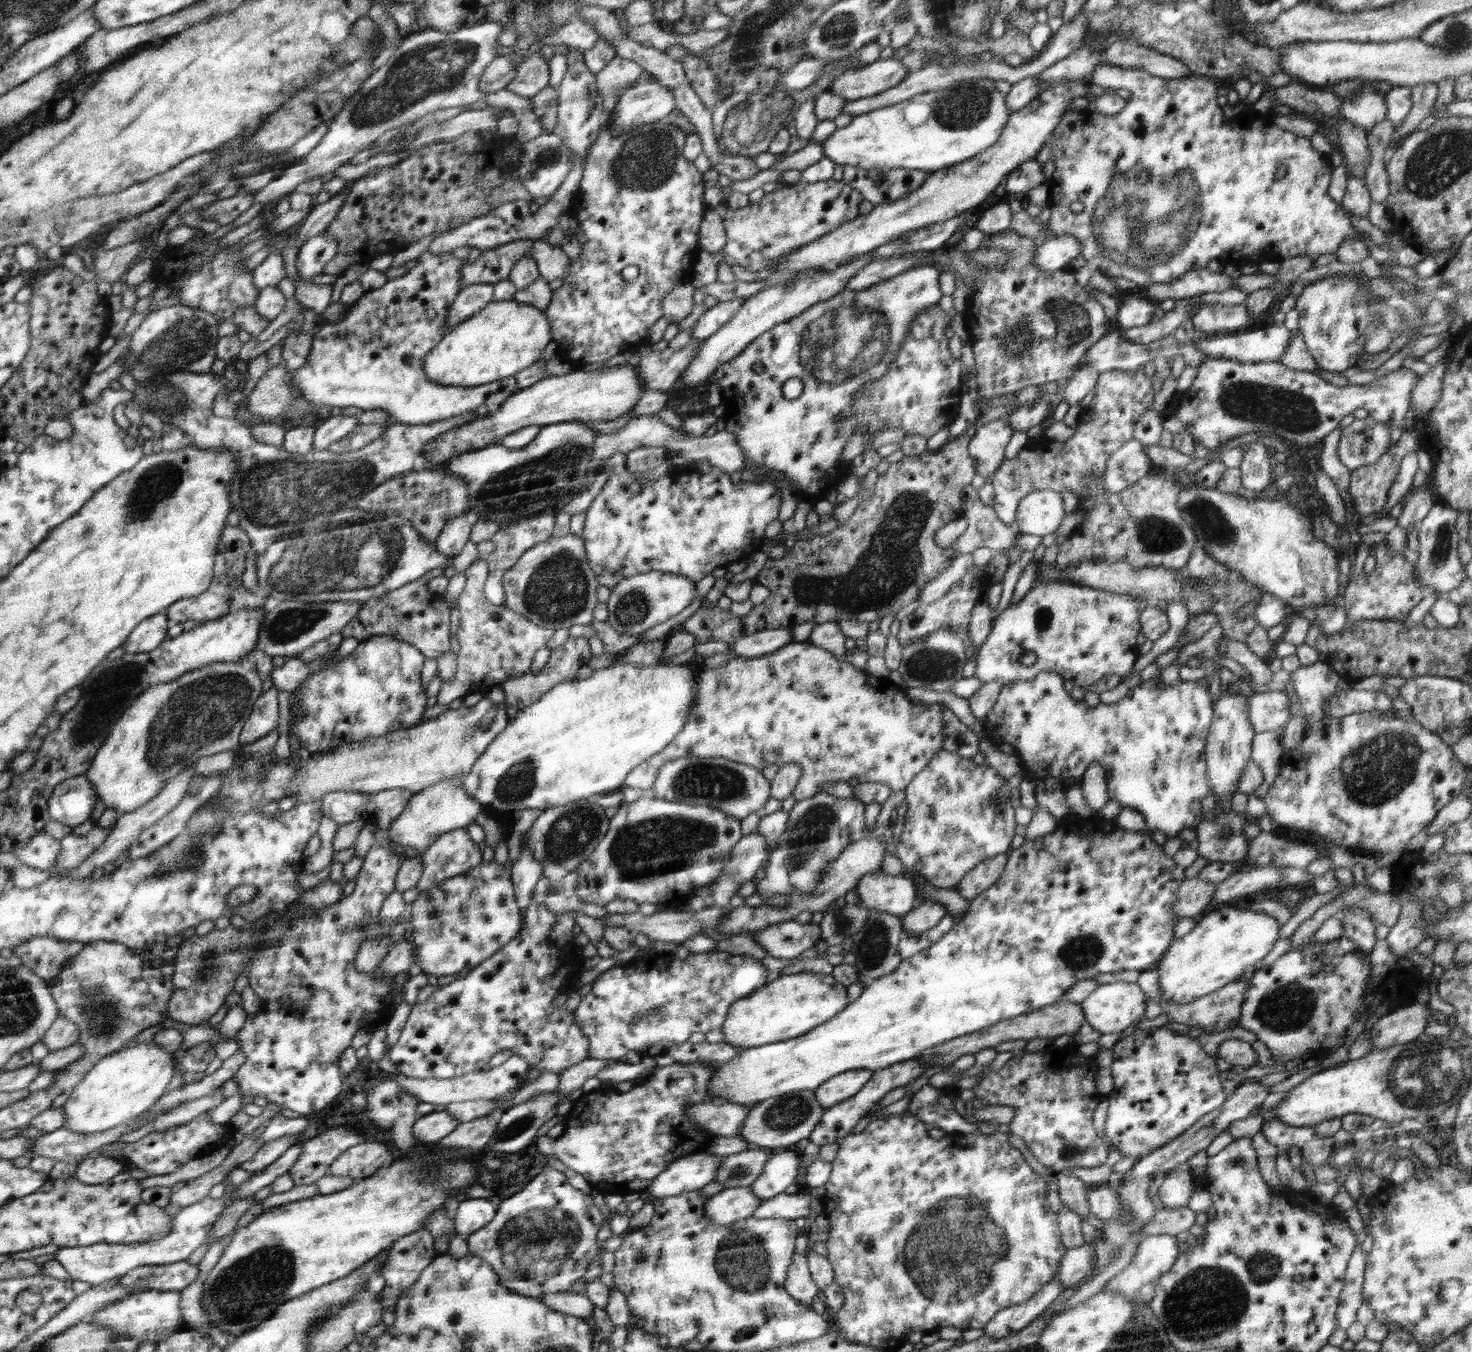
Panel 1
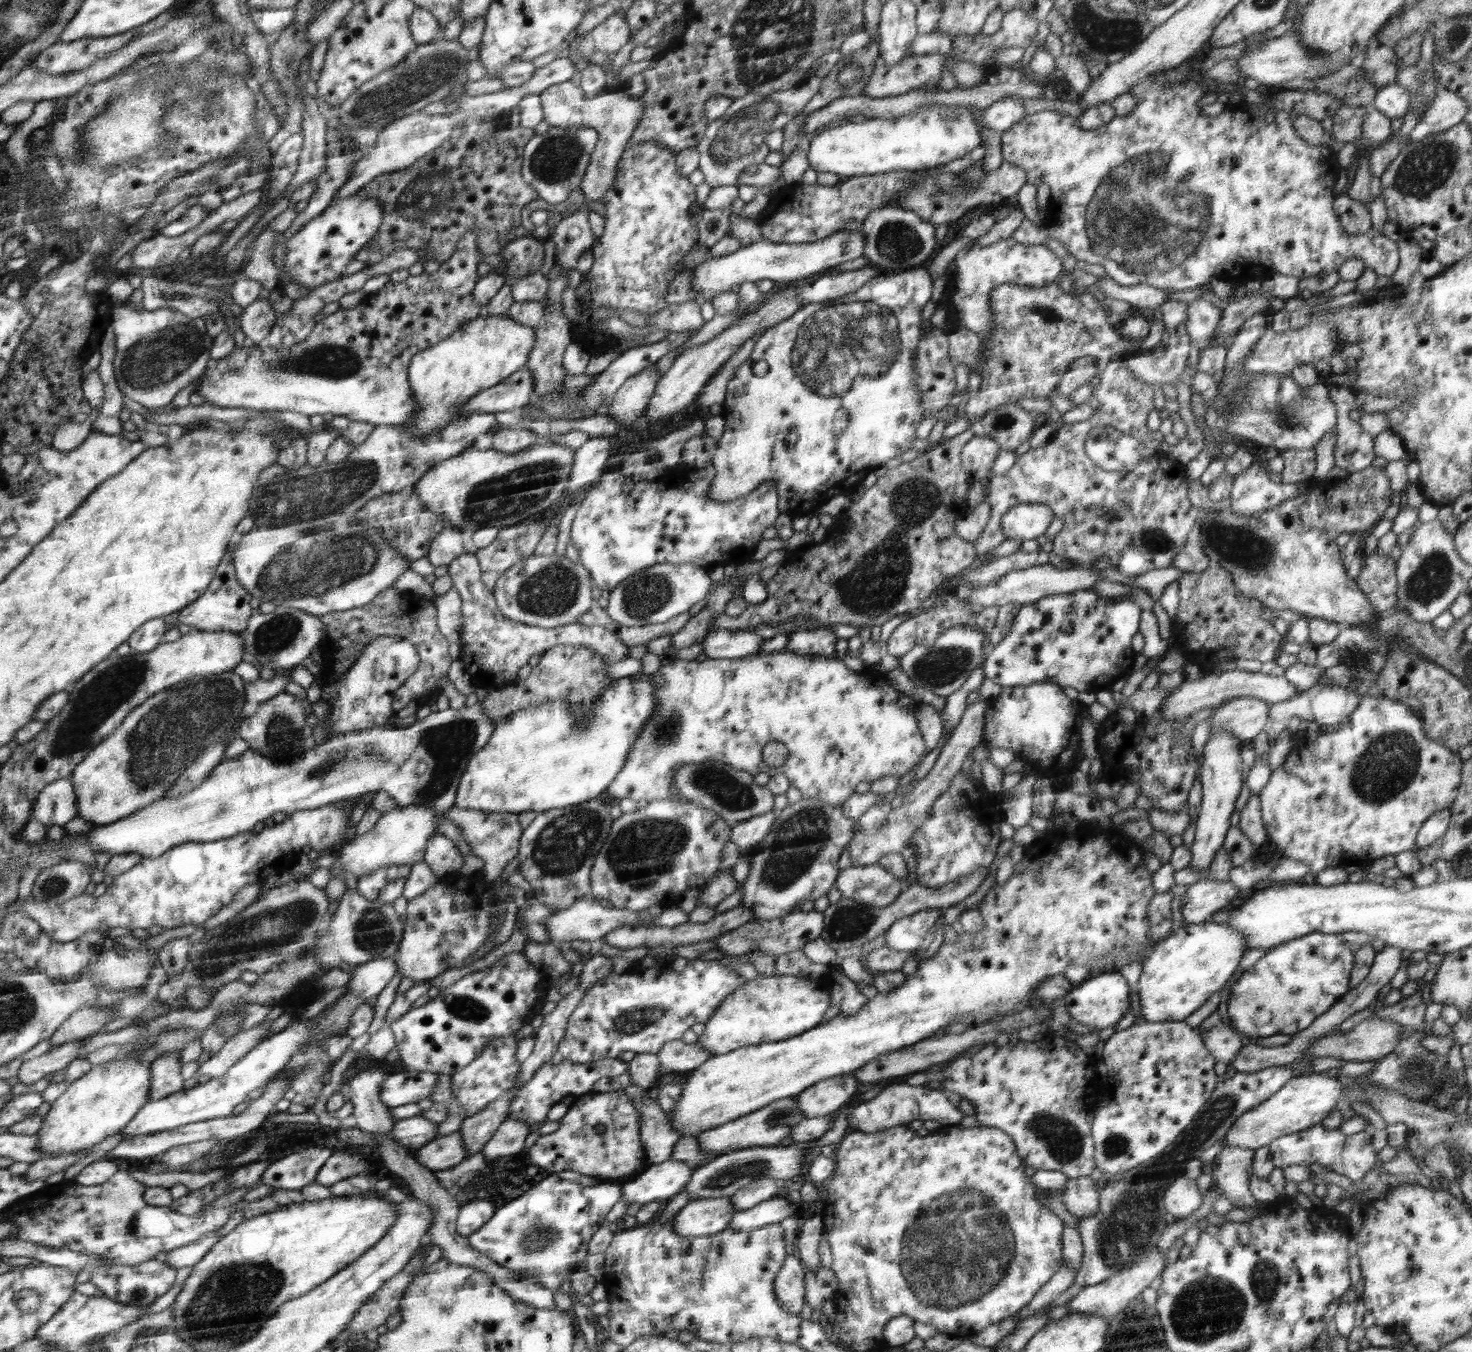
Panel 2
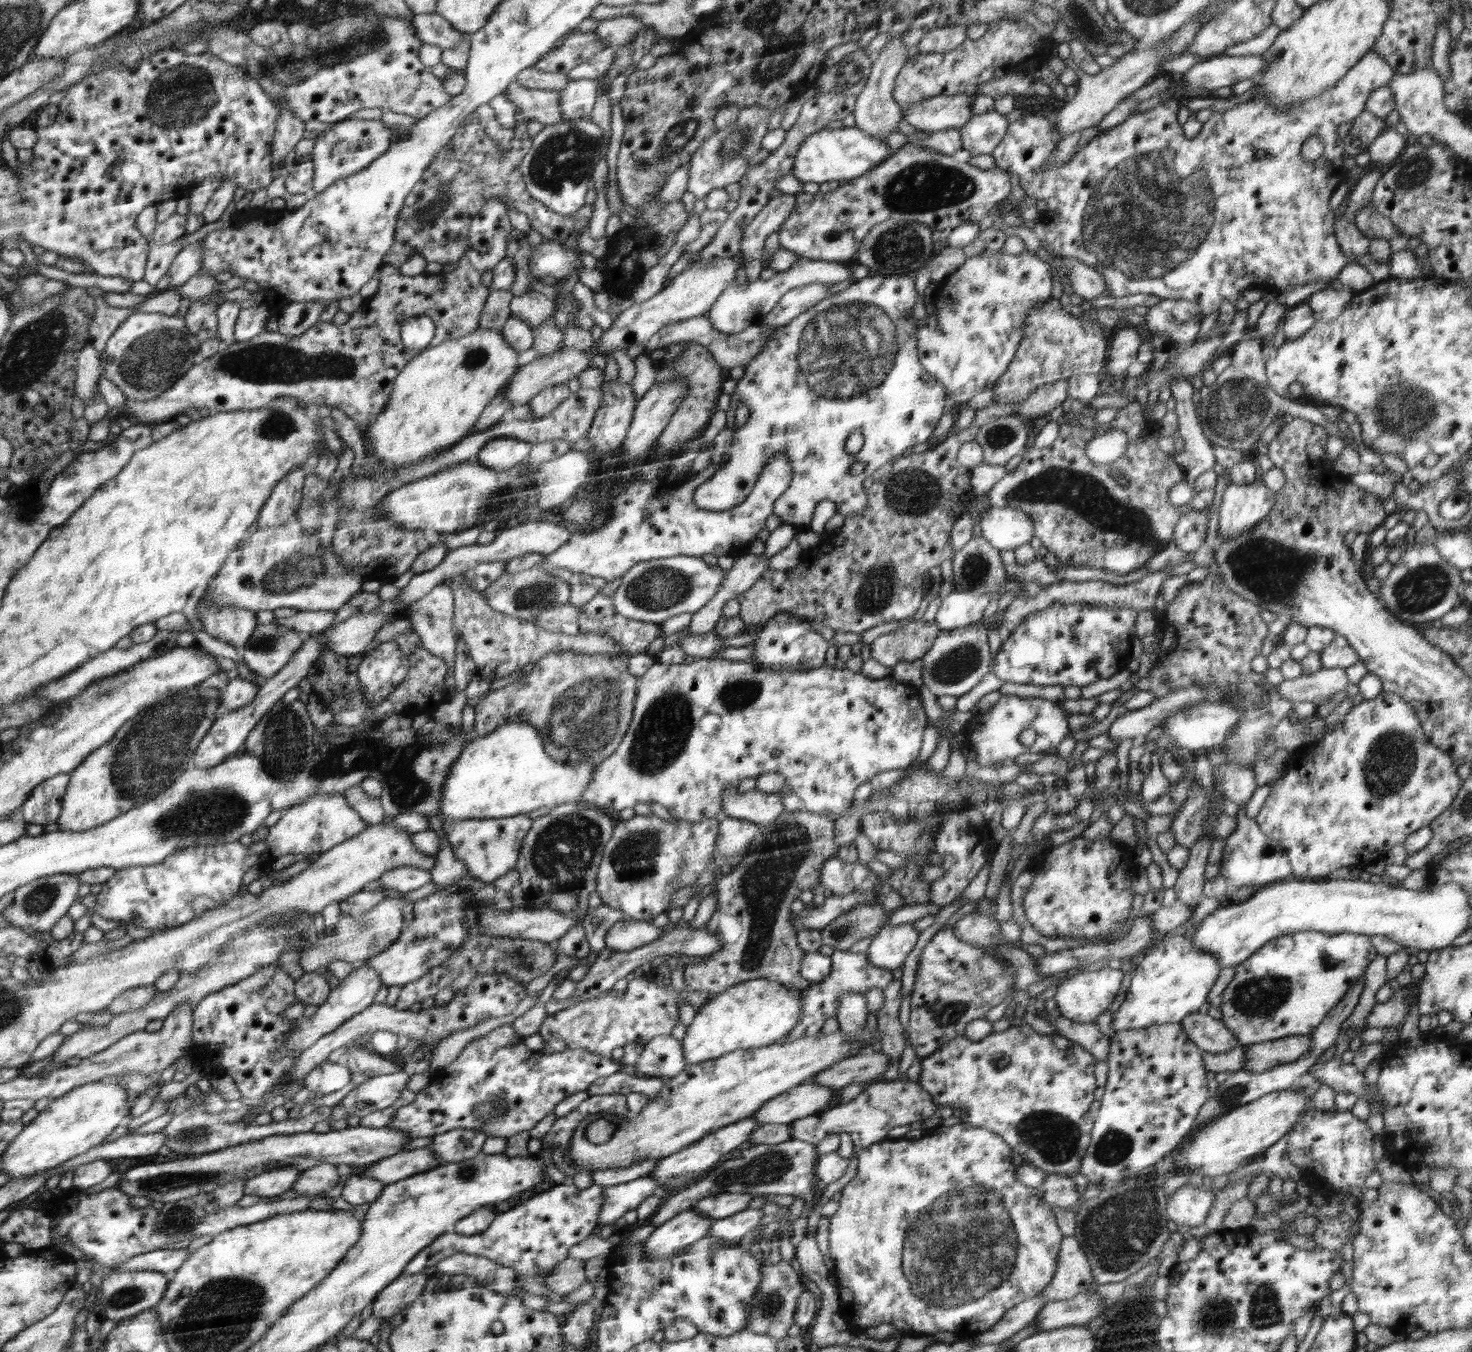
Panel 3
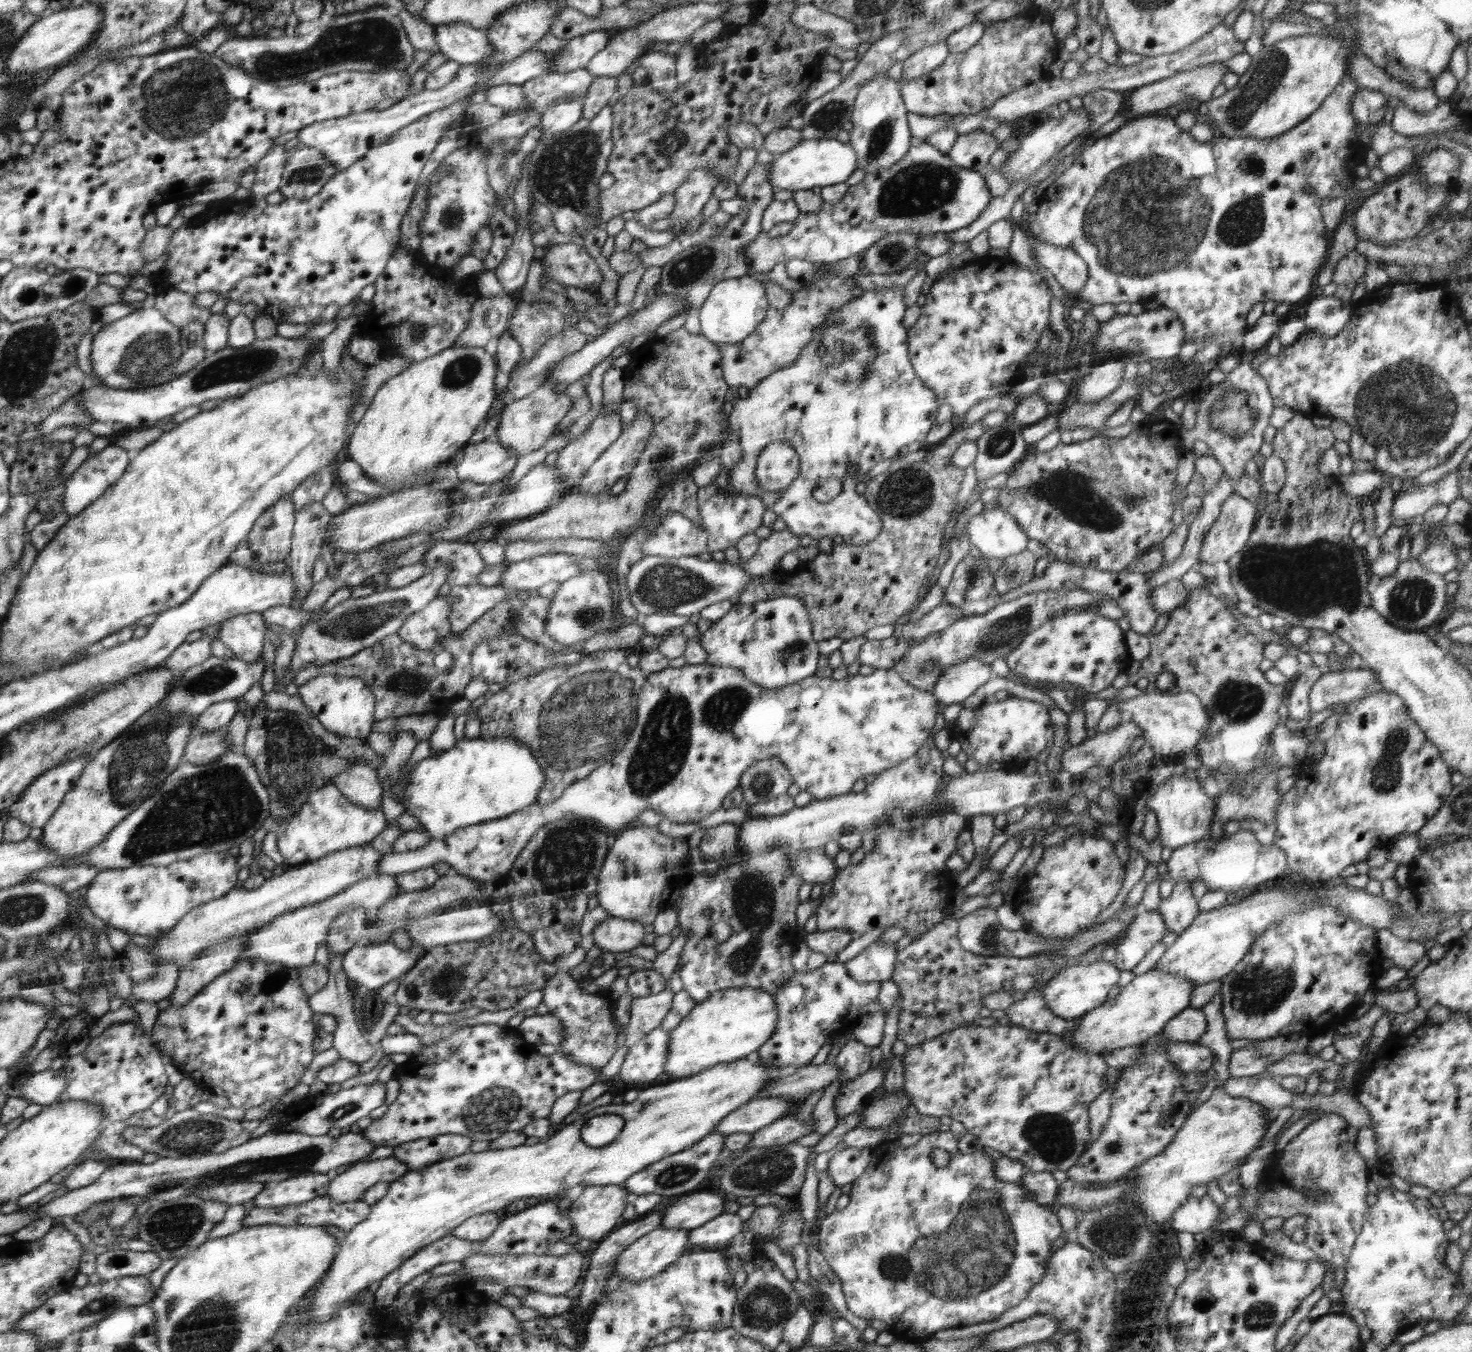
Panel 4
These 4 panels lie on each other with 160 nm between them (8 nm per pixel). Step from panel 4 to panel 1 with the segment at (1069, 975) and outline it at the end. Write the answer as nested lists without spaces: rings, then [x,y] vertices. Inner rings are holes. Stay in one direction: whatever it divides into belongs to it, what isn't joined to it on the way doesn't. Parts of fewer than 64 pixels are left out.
[[[1117,981],[1099,984],[1080,1005],[1090,1027],[1103,1034],[1116,1034],[1124,1032],[1129,1026],[1140,1022],[1137,1020],[1144,1018],[1146,1000],[1147,996],[1136,983]]]

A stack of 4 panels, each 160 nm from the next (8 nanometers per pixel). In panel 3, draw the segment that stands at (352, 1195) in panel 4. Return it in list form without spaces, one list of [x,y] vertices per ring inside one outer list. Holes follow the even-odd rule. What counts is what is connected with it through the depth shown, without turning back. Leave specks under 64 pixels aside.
[[[429,1148],[400,1151],[398,1154],[377,1160],[371,1165],[363,1166],[360,1177],[374,1178],[384,1186],[410,1176],[434,1170],[439,1160]]]

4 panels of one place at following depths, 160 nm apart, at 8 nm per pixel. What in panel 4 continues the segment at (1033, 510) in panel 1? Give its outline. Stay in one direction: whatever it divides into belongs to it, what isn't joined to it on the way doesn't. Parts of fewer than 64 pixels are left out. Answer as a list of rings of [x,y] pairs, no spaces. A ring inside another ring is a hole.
[[[995,504],[987,506],[979,514],[972,516],[965,530],[970,547],[974,546],[986,559],[1004,559],[1014,556],[1027,549],[1029,541],[1028,535],[1022,530],[1019,522],[1016,522],[1016,519],[1007,510]]]

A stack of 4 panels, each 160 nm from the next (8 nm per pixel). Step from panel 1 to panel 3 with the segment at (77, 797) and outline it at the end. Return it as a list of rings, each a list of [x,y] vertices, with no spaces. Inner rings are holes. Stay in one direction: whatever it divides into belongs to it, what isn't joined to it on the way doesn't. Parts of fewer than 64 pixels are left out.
[[[62,773],[40,783],[20,808],[24,820],[27,823],[46,825],[60,818],[70,777],[71,774]]]

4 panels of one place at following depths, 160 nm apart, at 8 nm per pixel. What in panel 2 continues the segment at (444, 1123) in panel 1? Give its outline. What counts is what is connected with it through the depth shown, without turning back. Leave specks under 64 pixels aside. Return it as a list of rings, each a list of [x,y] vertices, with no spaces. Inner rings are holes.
[[[418,1114],[396,1120],[392,1130],[389,1130],[389,1136],[400,1146],[417,1149],[436,1138],[437,1126],[435,1122],[430,1122]]]

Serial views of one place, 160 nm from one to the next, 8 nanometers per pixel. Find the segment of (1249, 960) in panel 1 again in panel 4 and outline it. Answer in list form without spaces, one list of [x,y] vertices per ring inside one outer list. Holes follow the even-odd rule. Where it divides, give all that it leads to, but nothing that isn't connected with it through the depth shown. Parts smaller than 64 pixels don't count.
[[[1152,968],[1141,976],[1135,976],[1135,979],[1121,988],[1115,999],[1075,1018],[1076,1026],[1064,1036],[1068,1036],[1073,1046],[1096,1054],[1142,1044],[1160,1033],[1168,1020],[1190,1007],[1189,998],[1196,985],[1190,978]]]

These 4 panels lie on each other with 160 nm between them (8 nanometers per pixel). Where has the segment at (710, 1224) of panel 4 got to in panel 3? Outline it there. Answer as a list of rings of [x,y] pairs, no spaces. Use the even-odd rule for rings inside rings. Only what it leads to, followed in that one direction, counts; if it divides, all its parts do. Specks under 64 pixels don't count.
[[[746,1208],[732,1216],[715,1220],[708,1235],[727,1242],[739,1242],[744,1234],[748,1234],[760,1225],[763,1216],[760,1209]]]

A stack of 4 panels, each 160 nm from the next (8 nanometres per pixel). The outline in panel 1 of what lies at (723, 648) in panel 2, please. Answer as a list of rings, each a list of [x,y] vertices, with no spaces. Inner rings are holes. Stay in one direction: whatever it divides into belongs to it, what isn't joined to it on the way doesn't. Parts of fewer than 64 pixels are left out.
[[[775,628],[761,630],[749,635],[738,637],[729,642],[731,652],[736,657],[752,658],[770,654],[787,644],[795,642],[792,640],[792,628]]]

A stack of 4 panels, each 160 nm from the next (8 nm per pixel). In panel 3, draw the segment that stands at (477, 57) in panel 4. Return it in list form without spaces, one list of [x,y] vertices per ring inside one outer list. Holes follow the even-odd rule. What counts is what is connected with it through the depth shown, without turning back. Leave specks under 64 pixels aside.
[[[437,13],[413,15],[413,26],[417,37],[423,43],[433,44],[442,49],[458,46],[463,39],[463,33]]]

